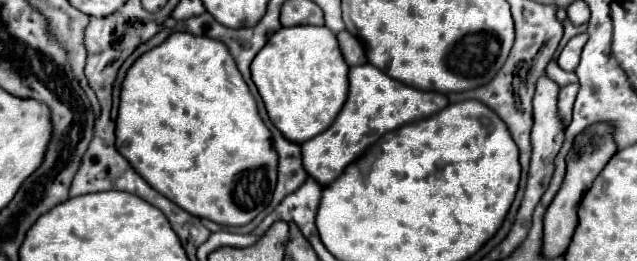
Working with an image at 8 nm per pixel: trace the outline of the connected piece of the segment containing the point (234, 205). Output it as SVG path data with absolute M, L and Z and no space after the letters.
M172 33L164 43L146 51L144 55L140 55L134 61L134 65L128 69L128 73L122 81L122 91L120 91L120 105L118 105L118 119L116 119L116 149L118 149L120 155L124 155L128 159L132 169L152 189L156 189L158 193L162 193L164 197L174 201L178 207L182 207L190 215L206 217L214 223L228 225L228 227L238 227L238 225L250 223L270 203L274 187L276 187L276 151L272 147L270 131L266 129L266 125L258 117L256 101L250 95L248 85L244 83L240 71L236 69L236 63L232 59L232 55L228 53L228 47L220 41L216 41L216 39L198 37L198 35L192 35L192 33Z

